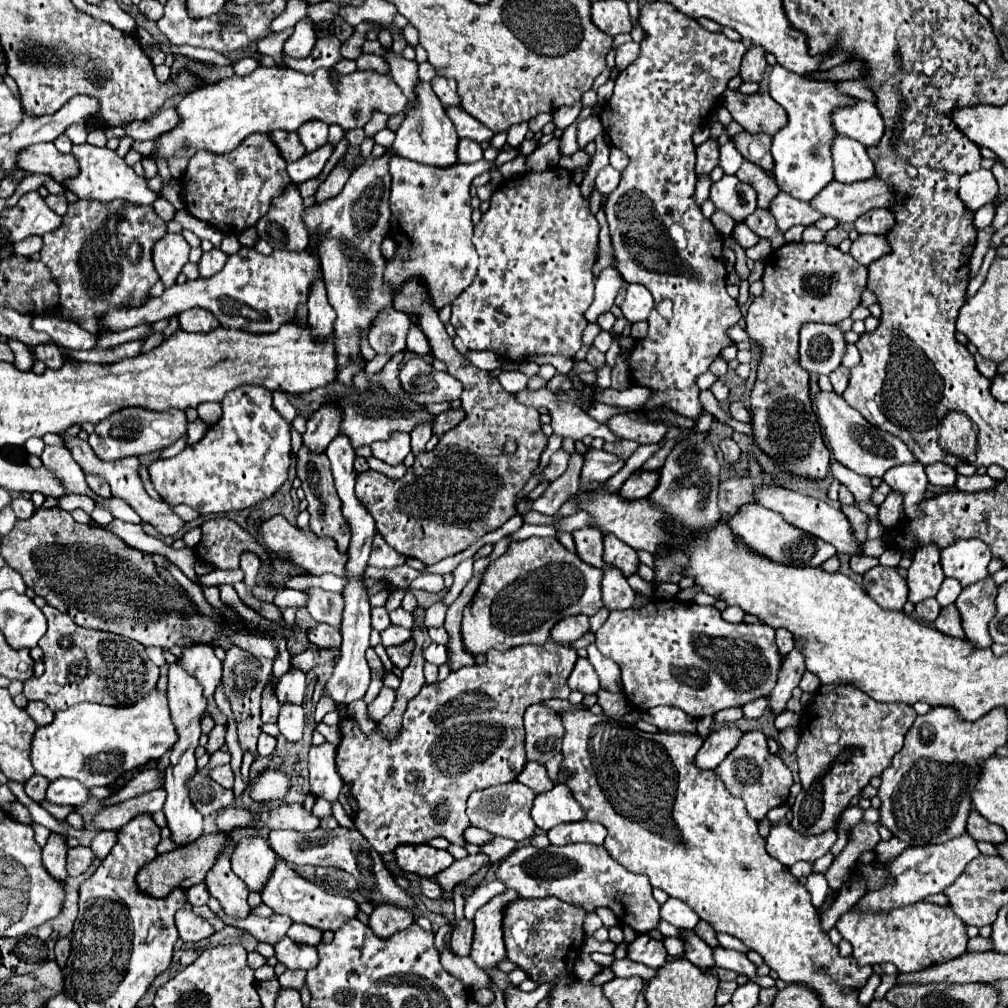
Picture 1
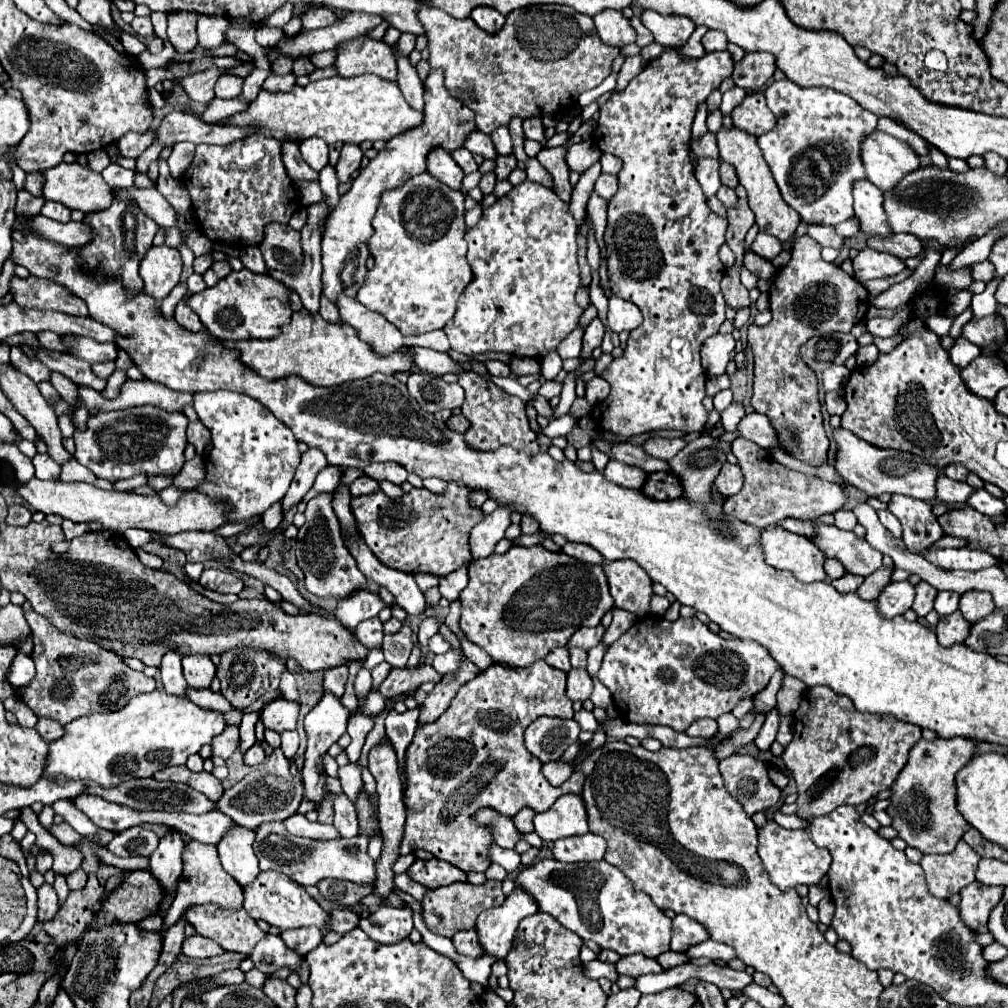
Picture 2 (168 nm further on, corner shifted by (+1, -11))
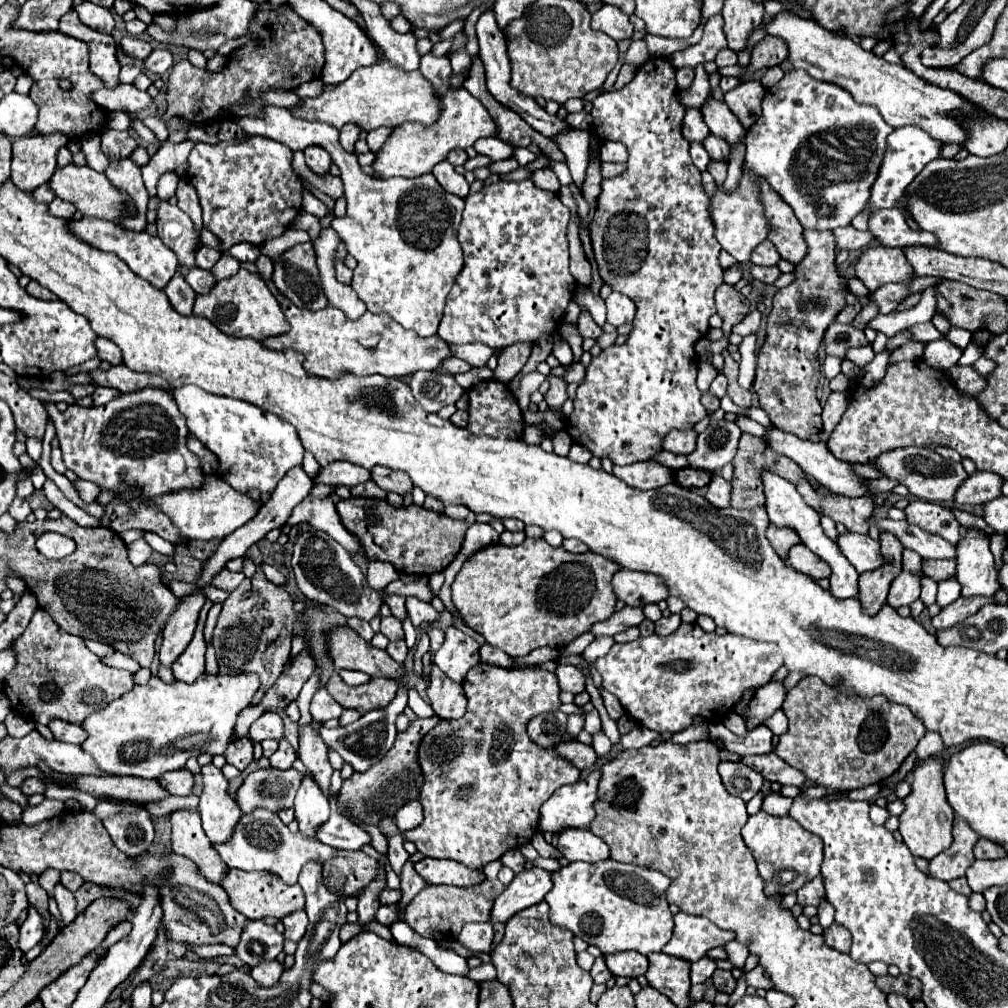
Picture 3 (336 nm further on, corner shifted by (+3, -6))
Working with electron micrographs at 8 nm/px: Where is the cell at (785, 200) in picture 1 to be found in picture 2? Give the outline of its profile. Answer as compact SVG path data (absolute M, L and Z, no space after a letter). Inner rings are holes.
M810 226L808 236L812 236L822 246L832 246L832 248L842 248L842 244L846 242L846 238L836 234L832 226Z

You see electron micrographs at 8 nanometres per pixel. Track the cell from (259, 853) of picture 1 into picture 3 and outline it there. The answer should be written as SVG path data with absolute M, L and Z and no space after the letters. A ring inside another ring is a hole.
M208 763L201 768L200 774L204 777L204 791L198 805L202 827L212 843L226 843L232 837L242 811L226 793L228 781L218 767Z

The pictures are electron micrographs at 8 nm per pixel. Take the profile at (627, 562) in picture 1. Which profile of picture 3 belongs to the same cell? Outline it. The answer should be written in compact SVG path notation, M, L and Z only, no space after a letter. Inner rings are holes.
M618 569L612 577L612 587L616 597L630 607L644 607L646 603L658 603L668 597L662 579L642 571Z

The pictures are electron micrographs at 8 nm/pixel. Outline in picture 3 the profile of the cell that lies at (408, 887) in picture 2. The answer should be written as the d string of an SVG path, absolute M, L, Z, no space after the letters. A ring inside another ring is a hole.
M398 833L398 835L392 835L392 837L388 837L388 861L390 861L390 865L392 865L392 869L400 875L402 873L402 867L404 867L404 863L408 861L408 851L404 849L404 839L402 839L402 835Z

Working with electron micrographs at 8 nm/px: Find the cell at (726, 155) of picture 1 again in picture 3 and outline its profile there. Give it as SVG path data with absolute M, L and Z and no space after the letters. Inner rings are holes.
M692 143L692 145L690 145L690 155L692 155L694 165L704 173L704 171L708 169L708 163L710 163L710 157L708 157L706 149L704 149L700 143Z

